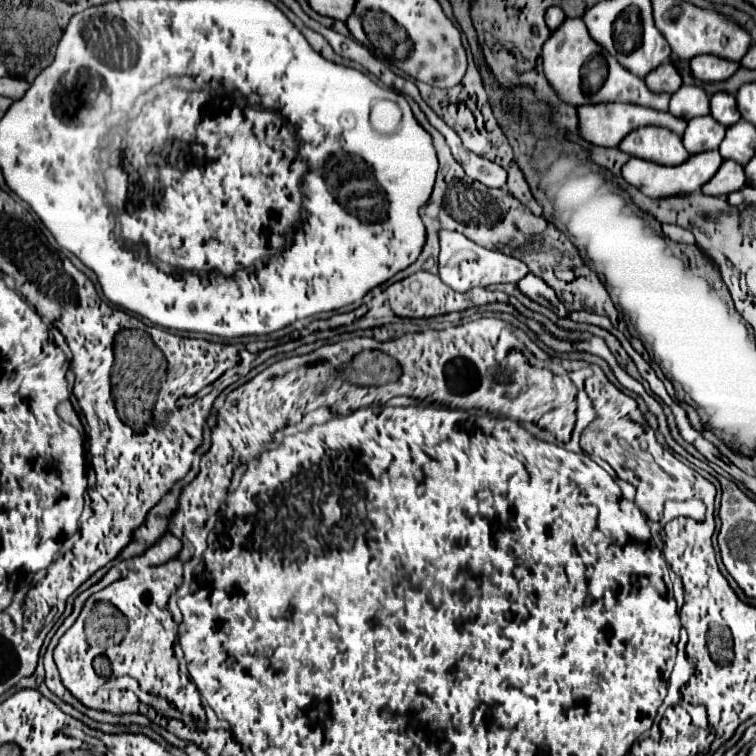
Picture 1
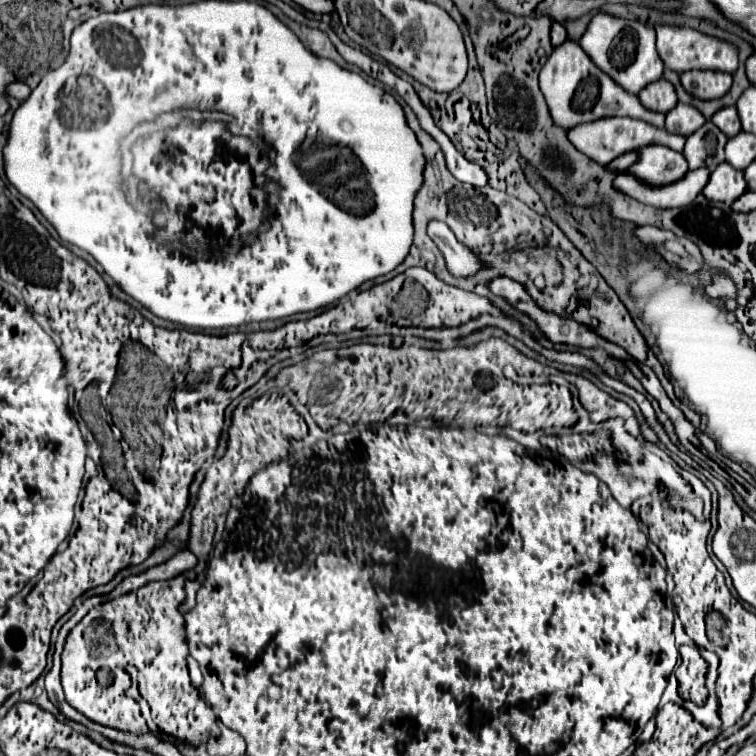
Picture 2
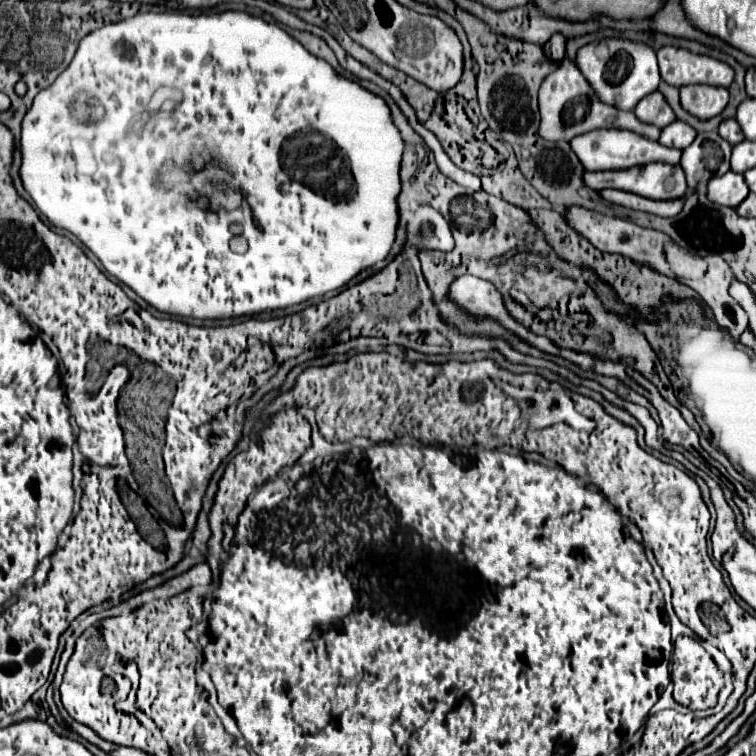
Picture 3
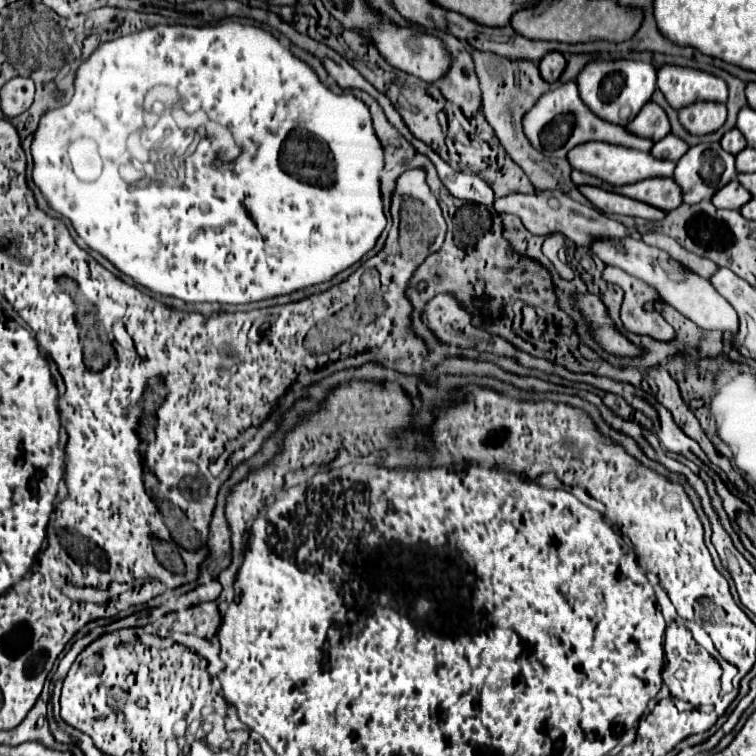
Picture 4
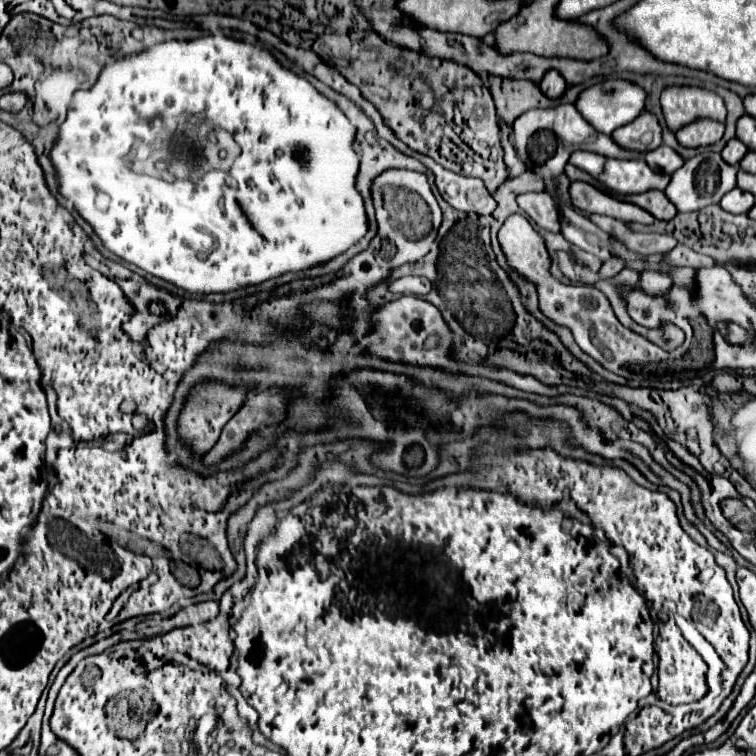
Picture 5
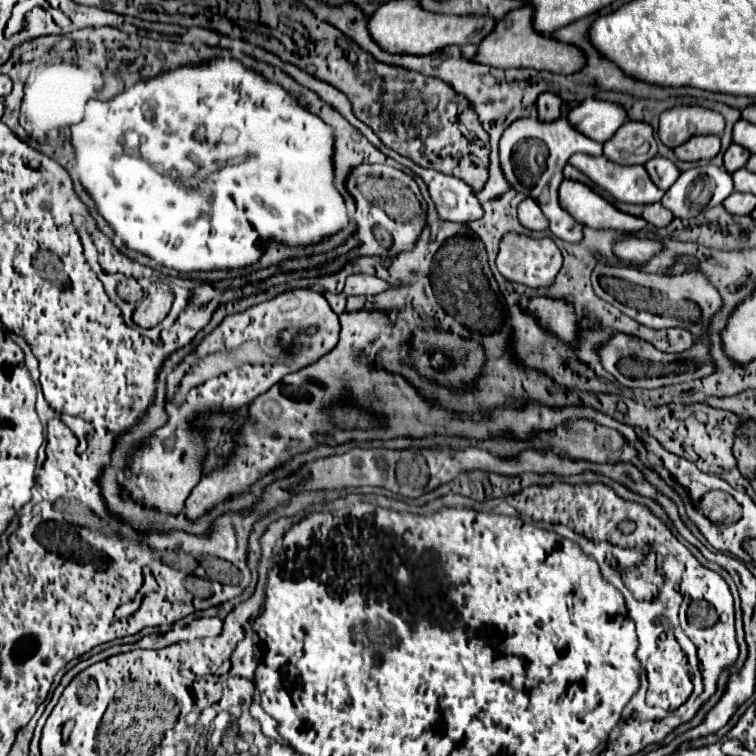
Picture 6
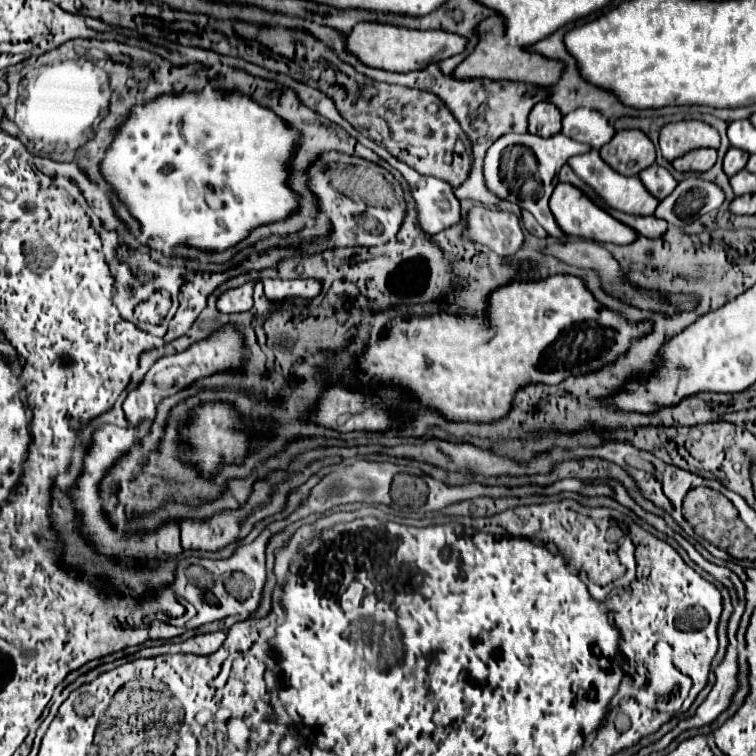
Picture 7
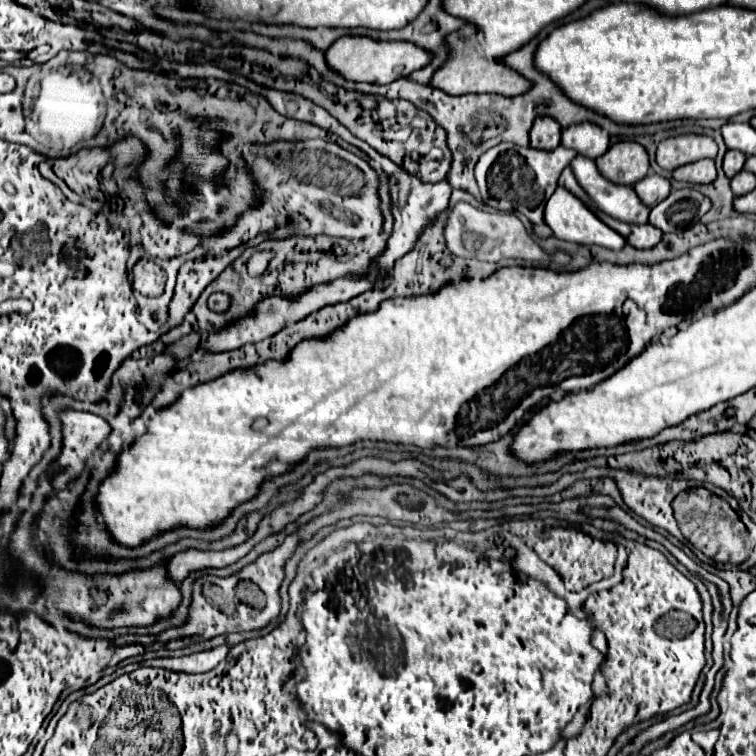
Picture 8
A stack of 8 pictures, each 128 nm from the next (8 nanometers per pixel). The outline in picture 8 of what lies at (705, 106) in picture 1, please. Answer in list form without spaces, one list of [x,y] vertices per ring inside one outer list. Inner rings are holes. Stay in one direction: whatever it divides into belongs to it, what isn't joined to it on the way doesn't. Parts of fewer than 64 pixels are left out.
[[[658,174],[646,176],[634,186],[634,192],[640,196],[640,200],[646,206],[656,206],[660,204],[668,194],[670,194],[670,182]]]

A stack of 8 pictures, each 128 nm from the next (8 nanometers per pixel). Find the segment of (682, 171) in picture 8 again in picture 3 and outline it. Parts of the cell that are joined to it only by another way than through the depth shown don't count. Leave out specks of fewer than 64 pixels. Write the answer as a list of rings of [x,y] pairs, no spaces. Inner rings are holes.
[[[698,84],[680,88],[680,104],[688,114],[700,120],[710,120],[726,108],[728,90],[726,88],[708,88],[708,86],[698,86]]]

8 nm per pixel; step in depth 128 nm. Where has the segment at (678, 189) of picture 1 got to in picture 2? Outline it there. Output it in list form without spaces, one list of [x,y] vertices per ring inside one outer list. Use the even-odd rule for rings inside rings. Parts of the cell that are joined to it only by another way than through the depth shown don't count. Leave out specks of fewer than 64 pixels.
[[[698,168],[696,172],[688,172],[684,180],[678,180],[676,184],[664,186],[664,188],[648,188],[646,184],[640,184],[638,180],[632,180],[632,176],[616,176],[614,178],[614,188],[624,192],[626,196],[650,204],[654,208],[670,210],[670,208],[682,208],[688,206],[706,186],[710,176],[708,168]]]

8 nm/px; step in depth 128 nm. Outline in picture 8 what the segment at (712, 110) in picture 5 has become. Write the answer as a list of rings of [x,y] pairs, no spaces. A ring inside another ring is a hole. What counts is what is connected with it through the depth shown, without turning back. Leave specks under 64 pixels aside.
[[[686,134],[662,140],[656,150],[656,164],[664,170],[674,170],[684,164],[702,160],[702,158],[714,158],[718,152],[716,142],[708,136],[698,134]]]

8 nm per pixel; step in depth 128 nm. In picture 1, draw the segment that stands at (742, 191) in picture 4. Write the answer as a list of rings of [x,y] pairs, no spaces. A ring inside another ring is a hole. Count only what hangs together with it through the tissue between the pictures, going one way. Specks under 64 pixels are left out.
[[[724,160],[714,178],[702,186],[702,192],[708,196],[728,196],[730,192],[744,188],[744,184],[746,184],[744,168],[734,160]]]

